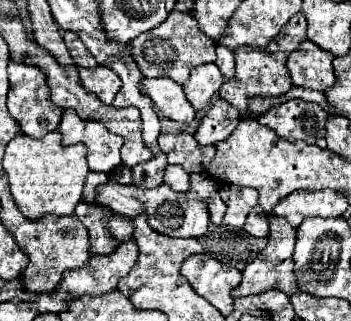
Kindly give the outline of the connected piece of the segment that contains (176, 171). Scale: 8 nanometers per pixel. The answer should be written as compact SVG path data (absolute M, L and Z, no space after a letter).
M166 165L162 183L178 193L186 193L190 189L190 175L178 165Z

